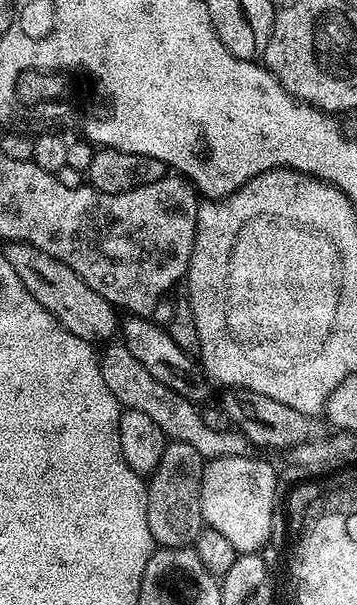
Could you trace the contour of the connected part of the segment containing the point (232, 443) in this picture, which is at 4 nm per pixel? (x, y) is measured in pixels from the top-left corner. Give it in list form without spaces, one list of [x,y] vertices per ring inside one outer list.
[[[109,342],[99,352],[98,358],[102,369],[102,381],[106,381],[106,389],[114,393],[121,408],[146,413],[146,417],[151,417],[154,425],[158,425],[158,429],[162,429],[164,436],[171,442],[186,441],[186,445],[191,445],[198,449],[198,453],[202,453],[205,461],[218,457],[238,457],[249,450],[248,438],[241,431],[210,429],[210,425],[202,421],[200,407],[174,389],[166,389],[162,381],[154,381],[154,377],[150,377],[150,372],[130,354],[130,349],[126,349],[123,342]]]

